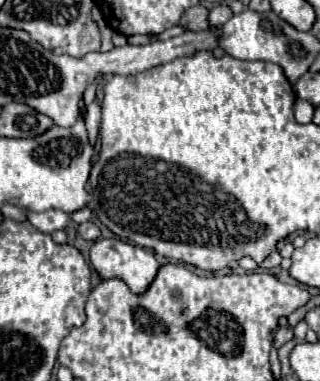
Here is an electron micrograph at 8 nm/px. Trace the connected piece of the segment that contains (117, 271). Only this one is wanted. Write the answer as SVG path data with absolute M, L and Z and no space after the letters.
M97 239L89 251L89 259L101 279L121 279L135 295L147 291L159 271L159 263L151 251L117 239Z

